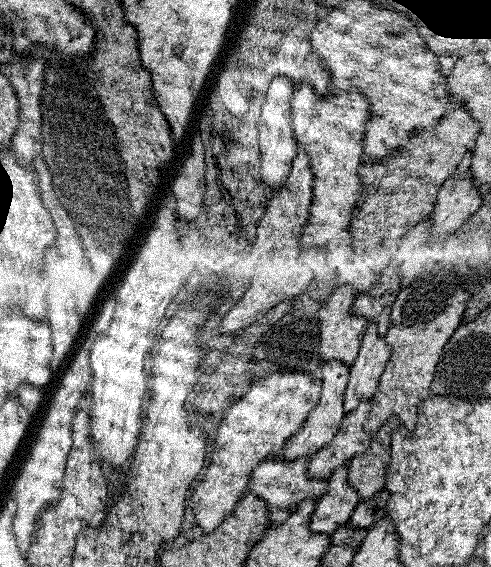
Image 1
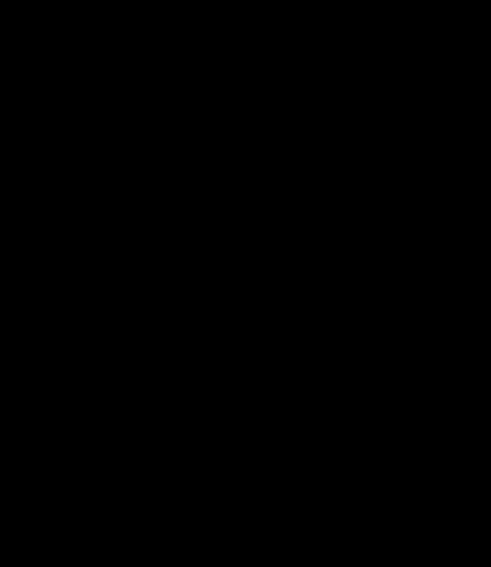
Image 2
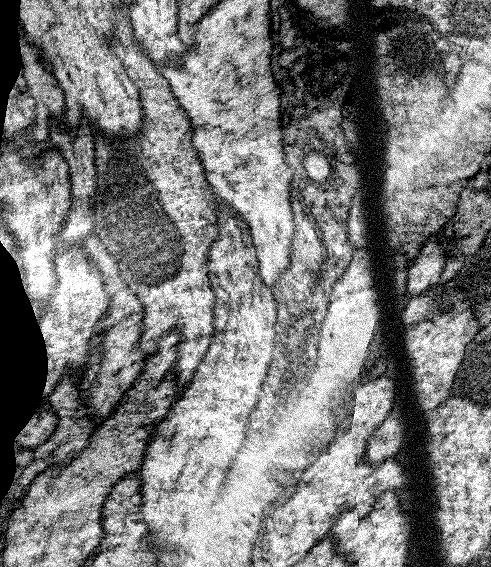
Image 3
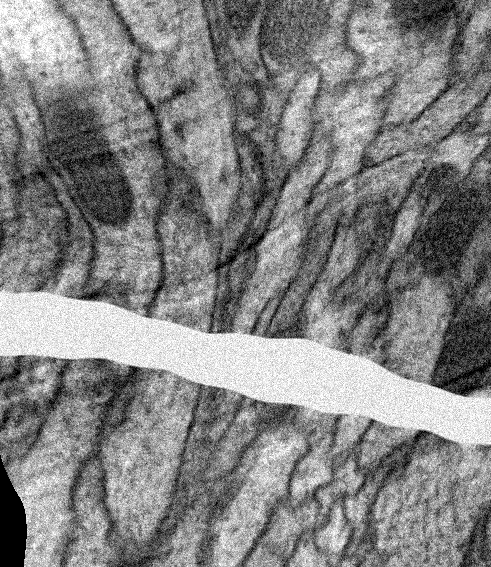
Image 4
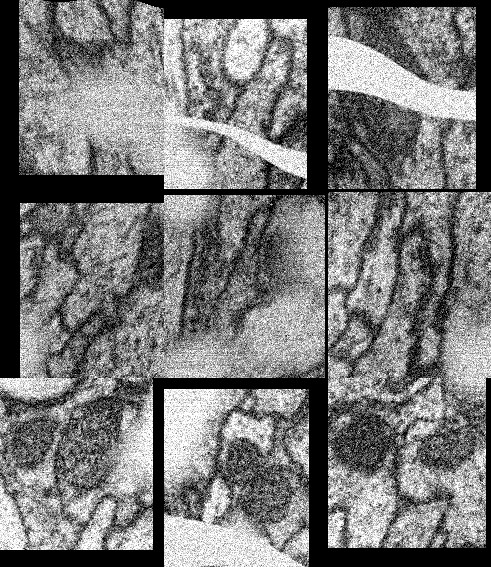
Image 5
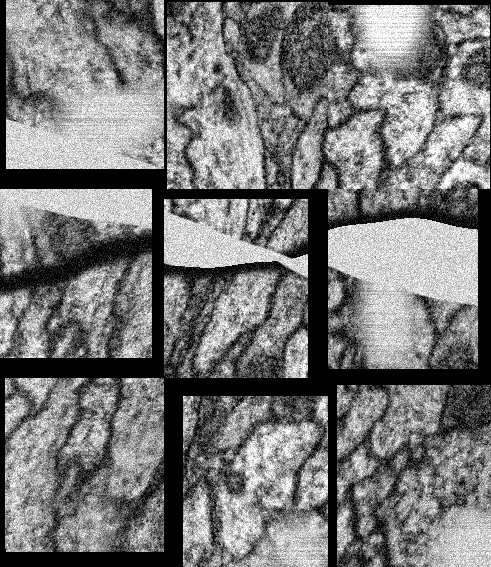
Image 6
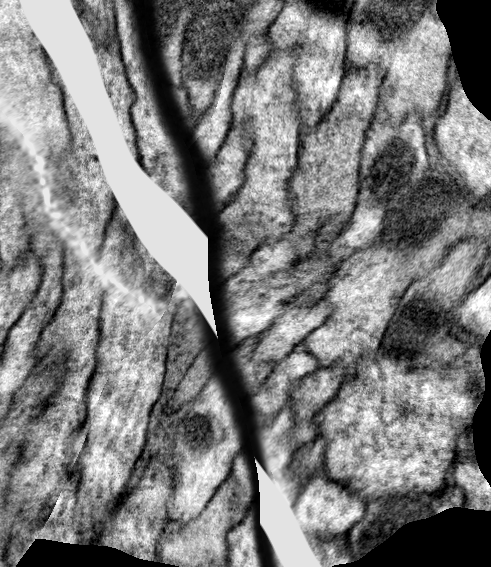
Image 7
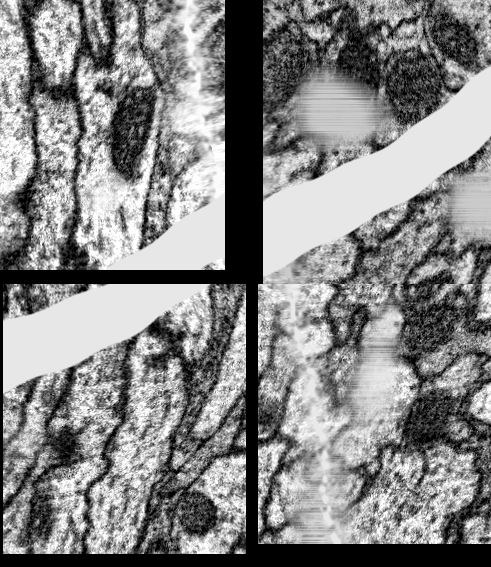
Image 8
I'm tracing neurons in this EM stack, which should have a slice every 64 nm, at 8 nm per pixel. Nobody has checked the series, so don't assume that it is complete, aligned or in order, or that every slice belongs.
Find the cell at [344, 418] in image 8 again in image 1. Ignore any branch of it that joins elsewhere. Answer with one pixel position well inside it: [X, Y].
[374, 352]

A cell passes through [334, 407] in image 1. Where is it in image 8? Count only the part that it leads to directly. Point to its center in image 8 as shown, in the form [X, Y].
[291, 493]

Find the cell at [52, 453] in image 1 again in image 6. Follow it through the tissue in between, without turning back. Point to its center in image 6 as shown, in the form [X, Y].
[26, 474]

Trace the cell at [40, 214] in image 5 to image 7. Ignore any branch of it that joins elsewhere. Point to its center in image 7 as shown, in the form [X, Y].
[313, 272]

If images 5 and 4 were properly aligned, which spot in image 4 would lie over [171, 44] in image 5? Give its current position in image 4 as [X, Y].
[227, 137]

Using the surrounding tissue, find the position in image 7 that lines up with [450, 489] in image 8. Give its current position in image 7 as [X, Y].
[444, 414]

